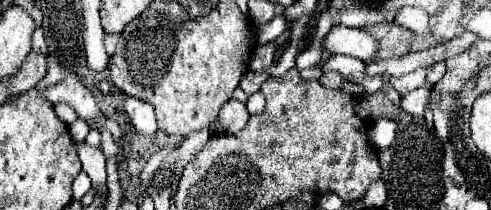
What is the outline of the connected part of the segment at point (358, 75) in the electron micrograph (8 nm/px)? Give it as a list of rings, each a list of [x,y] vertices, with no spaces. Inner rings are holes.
[[[344,54],[330,56],[330,58],[326,60],[326,64],[322,66],[322,70],[336,70],[336,72],[340,72],[344,78],[348,78],[348,80],[364,86],[364,92],[366,92],[366,94],[378,92],[382,86],[374,86],[374,80],[364,74],[364,68],[366,68],[364,62],[358,62],[356,58],[350,58],[350,56],[344,56]]]

